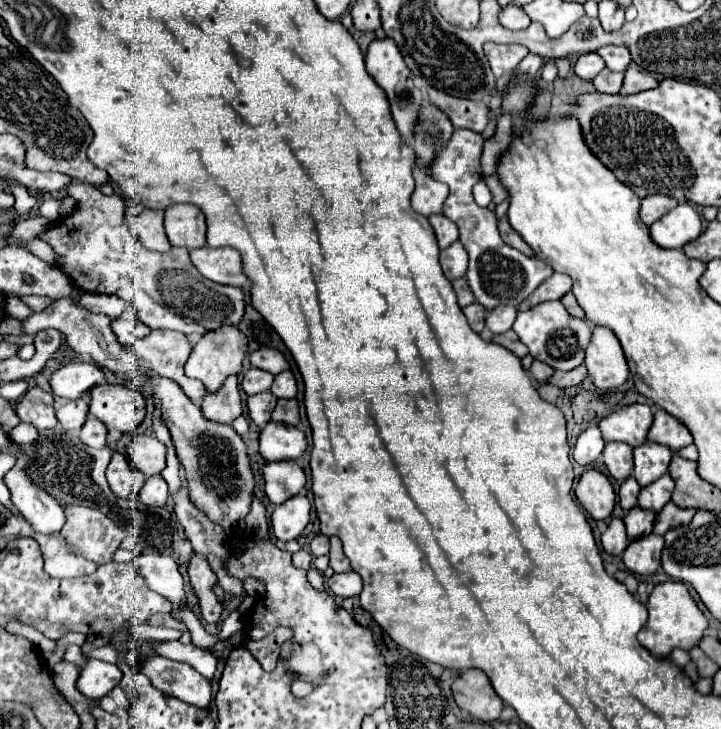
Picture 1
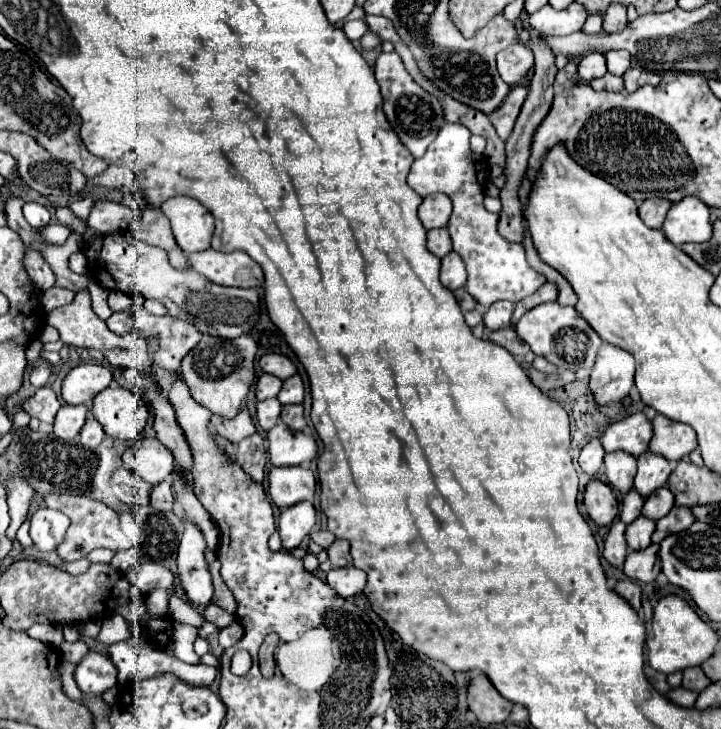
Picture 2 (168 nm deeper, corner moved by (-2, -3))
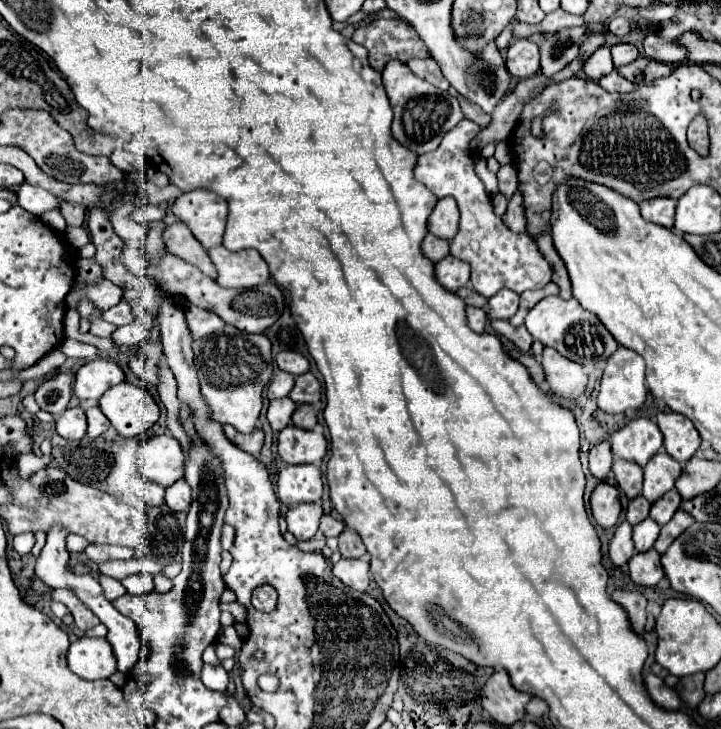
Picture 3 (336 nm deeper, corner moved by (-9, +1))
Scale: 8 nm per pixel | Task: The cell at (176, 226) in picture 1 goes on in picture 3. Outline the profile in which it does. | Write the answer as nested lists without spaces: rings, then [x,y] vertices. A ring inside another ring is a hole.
[[[192,190],[176,198],[172,212],[190,228],[202,246],[214,248],[222,244],[228,220],[228,204],[210,190]]]

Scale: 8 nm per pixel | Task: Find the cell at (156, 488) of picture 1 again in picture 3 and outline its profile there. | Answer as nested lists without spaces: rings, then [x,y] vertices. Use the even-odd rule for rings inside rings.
[[[178,480],[170,488],[166,488],[166,504],[174,512],[186,512],[190,508],[190,502],[192,502],[190,486],[188,486],[186,480]]]

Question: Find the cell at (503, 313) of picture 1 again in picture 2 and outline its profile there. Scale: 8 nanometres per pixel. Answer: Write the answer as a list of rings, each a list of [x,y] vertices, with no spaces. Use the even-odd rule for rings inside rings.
[[[501,300],[501,302],[495,302],[495,306],[491,306],[483,314],[483,322],[489,330],[501,330],[503,326],[505,328],[511,326],[511,316],[513,316],[513,304]]]

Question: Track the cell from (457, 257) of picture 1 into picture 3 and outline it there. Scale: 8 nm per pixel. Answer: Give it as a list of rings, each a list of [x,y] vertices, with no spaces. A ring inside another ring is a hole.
[[[452,254],[442,258],[434,264],[434,276],[436,280],[450,292],[456,292],[458,288],[466,286],[470,280],[470,266]]]

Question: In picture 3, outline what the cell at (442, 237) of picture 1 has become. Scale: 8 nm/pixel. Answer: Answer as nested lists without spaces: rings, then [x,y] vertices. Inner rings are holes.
[[[426,234],[424,240],[422,240],[422,254],[432,260],[432,262],[438,262],[442,260],[446,254],[448,254],[448,242],[442,242],[438,238],[434,238],[434,234]]]

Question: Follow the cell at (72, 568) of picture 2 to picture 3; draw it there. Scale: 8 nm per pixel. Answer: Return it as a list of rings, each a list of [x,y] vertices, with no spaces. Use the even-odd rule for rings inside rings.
[[[110,560],[98,566],[98,570],[106,576],[112,576],[116,580],[128,576],[128,574],[136,574],[136,572],[150,572],[150,574],[159,574],[164,568],[162,562],[157,560],[150,562],[150,560]],[[155,562],[155,564],[154,564]]]

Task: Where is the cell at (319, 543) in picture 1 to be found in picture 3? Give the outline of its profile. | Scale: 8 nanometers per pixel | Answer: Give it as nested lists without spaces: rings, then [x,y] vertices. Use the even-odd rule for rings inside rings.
[[[324,514],[320,518],[320,532],[324,532],[324,536],[338,536],[344,530],[342,520],[336,520],[332,514]]]

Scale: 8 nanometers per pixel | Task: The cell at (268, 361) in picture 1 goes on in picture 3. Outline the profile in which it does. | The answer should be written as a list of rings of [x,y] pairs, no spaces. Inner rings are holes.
[[[284,350],[284,352],[280,352],[280,354],[276,356],[276,364],[278,364],[280,370],[290,372],[290,374],[294,374],[294,376],[306,374],[308,368],[310,368],[310,362],[308,362],[302,354],[298,354],[298,352],[294,352],[294,350]]]

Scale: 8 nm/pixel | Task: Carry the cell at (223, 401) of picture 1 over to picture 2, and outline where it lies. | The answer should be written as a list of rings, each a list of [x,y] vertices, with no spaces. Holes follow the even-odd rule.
[[[241,408],[235,418],[221,418],[221,416],[211,416],[211,424],[217,430],[219,436],[227,438],[229,442],[237,444],[239,440],[255,434],[255,424],[247,412],[247,408]]]

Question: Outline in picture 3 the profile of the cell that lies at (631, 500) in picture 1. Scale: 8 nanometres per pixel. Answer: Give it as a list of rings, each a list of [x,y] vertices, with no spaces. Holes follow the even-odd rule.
[[[638,496],[638,498],[630,500],[630,504],[628,504],[628,508],[626,508],[626,520],[628,520],[632,526],[636,526],[638,522],[642,522],[642,520],[648,518],[648,512],[650,512],[650,502],[648,502],[646,498]]]

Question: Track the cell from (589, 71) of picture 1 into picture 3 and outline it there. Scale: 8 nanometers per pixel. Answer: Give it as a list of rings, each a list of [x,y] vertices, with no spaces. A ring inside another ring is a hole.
[[[602,46],[598,48],[586,62],[584,62],[584,74],[590,78],[590,80],[600,80],[602,76],[610,74],[614,70],[614,64],[612,64],[612,56],[610,56],[610,48],[608,46]]]

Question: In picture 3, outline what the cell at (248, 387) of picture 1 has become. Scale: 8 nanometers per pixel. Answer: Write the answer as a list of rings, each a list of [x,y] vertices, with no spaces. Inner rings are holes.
[[[278,370],[272,376],[270,384],[268,384],[268,398],[272,400],[272,398],[284,398],[284,396],[288,396],[290,390],[292,390],[292,386],[294,386],[294,376],[290,376],[288,372]]]

